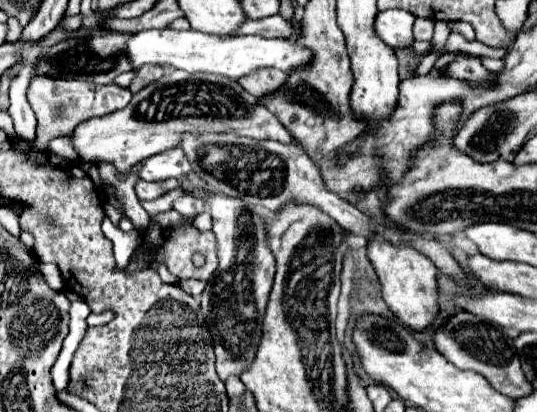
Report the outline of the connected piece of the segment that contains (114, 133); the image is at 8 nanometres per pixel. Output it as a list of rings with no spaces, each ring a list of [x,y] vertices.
[[[173,70],[133,94],[133,100],[127,108],[79,124],[73,132],[73,146],[83,160],[109,162],[121,174],[127,174],[137,162],[181,146],[181,136],[185,132],[195,136],[207,132],[233,132],[253,140],[279,140],[283,144],[297,144],[279,118],[271,114],[255,96],[245,92],[235,80],[217,74],[191,76],[183,70]]]

